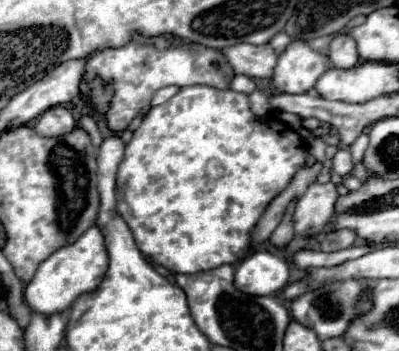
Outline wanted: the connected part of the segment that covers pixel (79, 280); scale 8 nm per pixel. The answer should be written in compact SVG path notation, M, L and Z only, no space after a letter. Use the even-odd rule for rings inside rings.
M94 223L72 245L58 249L54 255L50 255L50 259L46 259L38 267L34 279L26 287L24 297L30 305L30 309L36 313L50 315L50 313L66 311L78 295L94 291L94 287L98 287L98 283L102 283L102 279L106 275L106 267L108 267L108 255L106 255L104 235L102 235L100 227Z

